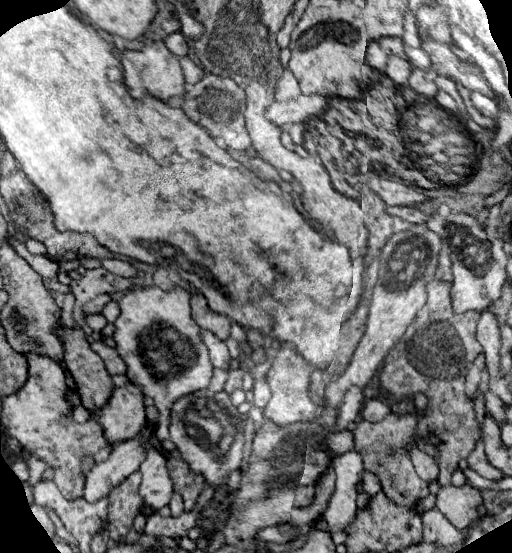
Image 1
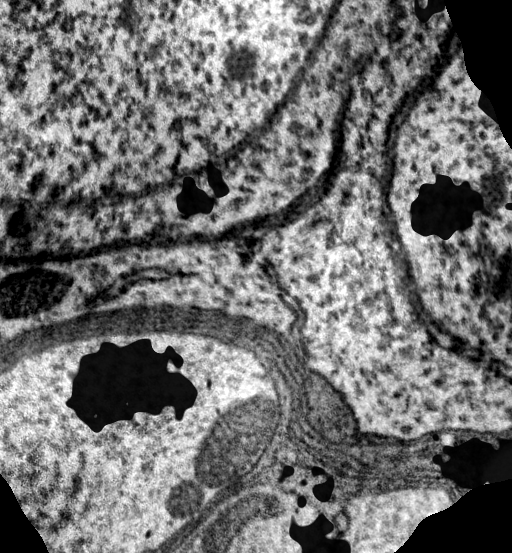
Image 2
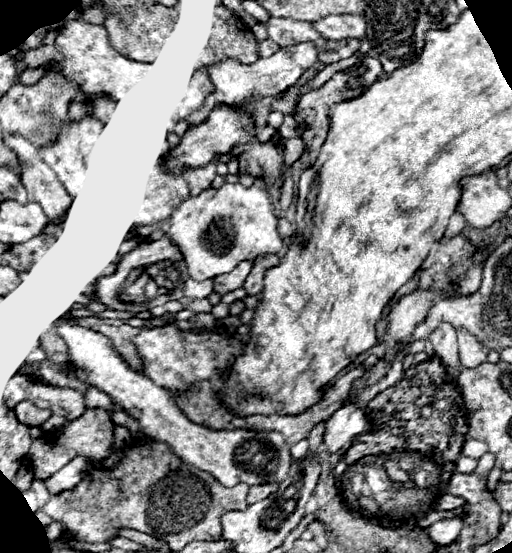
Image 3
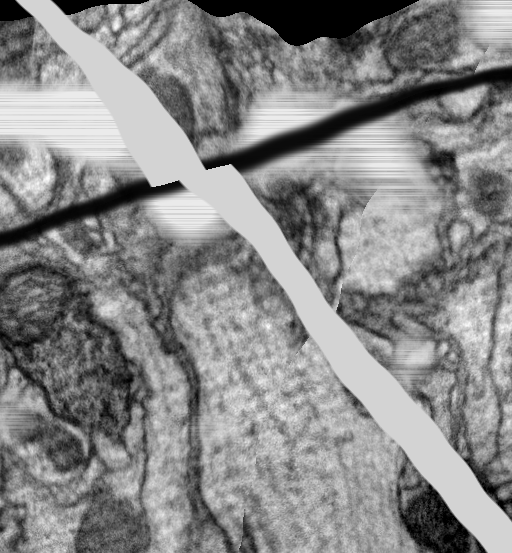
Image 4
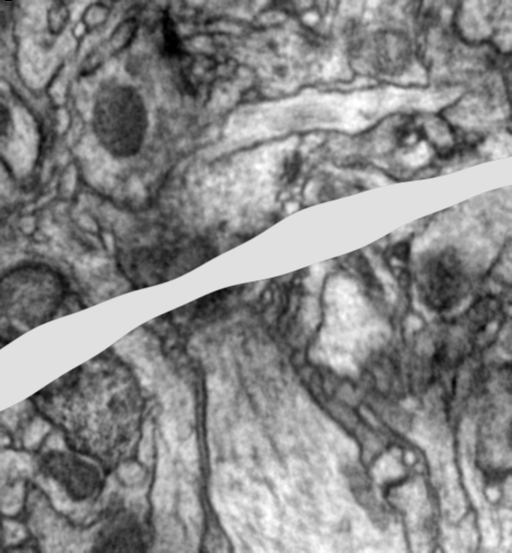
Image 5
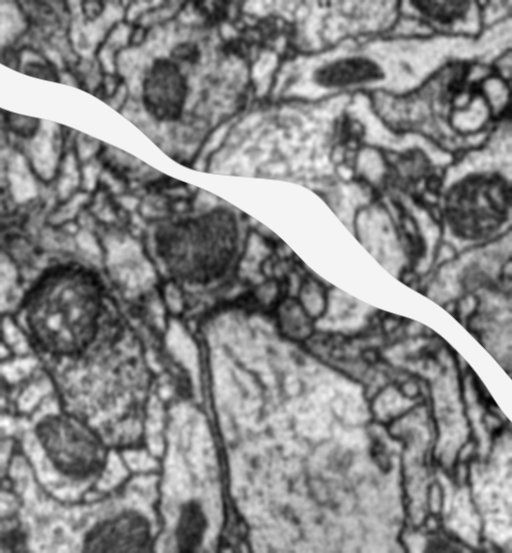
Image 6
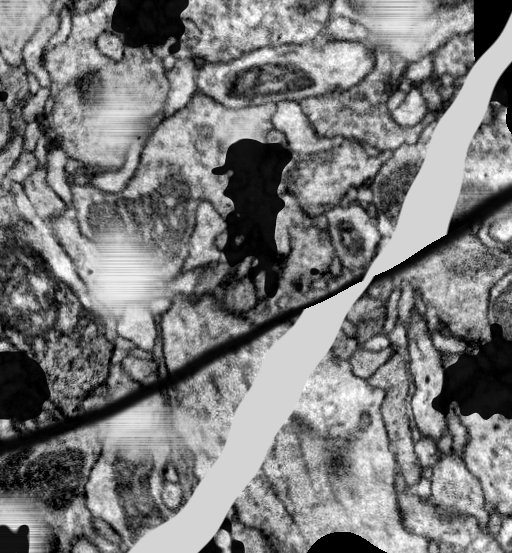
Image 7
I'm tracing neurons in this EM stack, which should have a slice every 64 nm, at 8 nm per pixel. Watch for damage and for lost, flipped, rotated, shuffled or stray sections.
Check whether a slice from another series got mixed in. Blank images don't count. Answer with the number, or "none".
2

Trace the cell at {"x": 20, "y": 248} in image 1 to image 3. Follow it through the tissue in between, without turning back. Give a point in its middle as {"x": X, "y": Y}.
{"x": 287, "y": 103}

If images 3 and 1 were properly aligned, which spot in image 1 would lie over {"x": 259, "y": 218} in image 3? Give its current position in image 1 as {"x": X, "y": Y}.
{"x": 152, "y": 305}

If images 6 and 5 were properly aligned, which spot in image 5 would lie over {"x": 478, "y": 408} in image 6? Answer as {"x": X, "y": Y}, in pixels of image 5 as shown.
{"x": 475, "y": 480}

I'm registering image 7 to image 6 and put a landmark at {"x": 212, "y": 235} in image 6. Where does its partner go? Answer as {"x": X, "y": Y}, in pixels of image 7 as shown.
{"x": 158, "y": 218}

